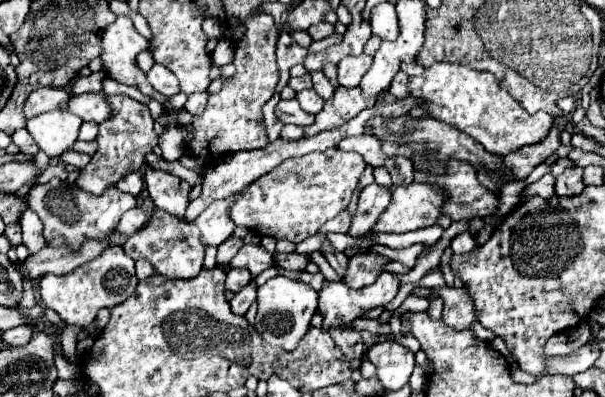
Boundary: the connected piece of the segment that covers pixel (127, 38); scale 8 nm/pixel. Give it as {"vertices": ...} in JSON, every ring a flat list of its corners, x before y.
{"vertices":[[117,17,115,23,111,23,103,35,101,35,101,61,103,71,107,77,115,79,117,83,139,87,145,95,157,99,161,105,165,103,165,97,153,91,151,85,147,85,145,73,137,67,137,53,147,49,149,41,137,33,133,27,133,21,129,17]]}

